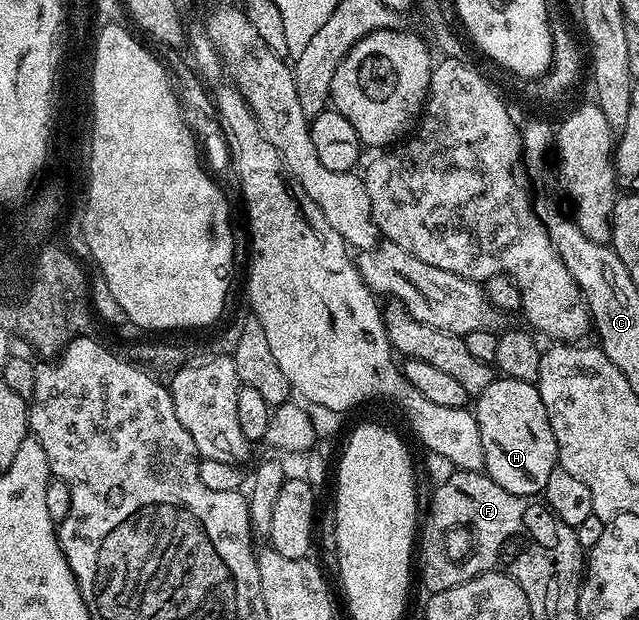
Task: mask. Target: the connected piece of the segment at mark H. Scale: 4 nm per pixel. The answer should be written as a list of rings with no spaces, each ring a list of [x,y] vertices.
[[[494,377],[481,394],[476,395],[475,413],[479,424],[479,436],[483,436],[484,473],[488,474],[499,488],[507,488],[512,494],[528,494],[537,496],[542,493],[551,472],[558,469],[557,445],[555,432],[551,432],[551,420],[547,416],[547,408],[539,396],[536,385],[523,380]]]

